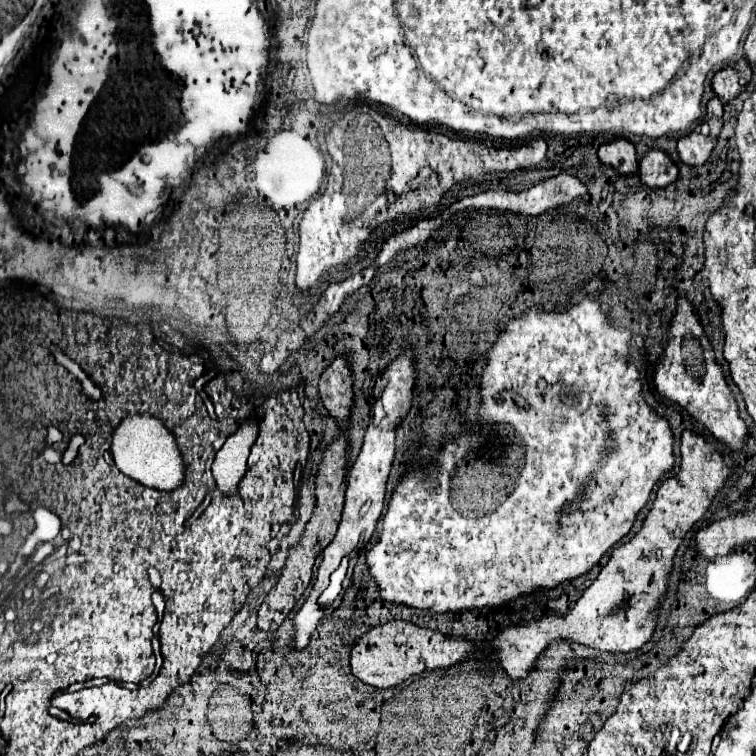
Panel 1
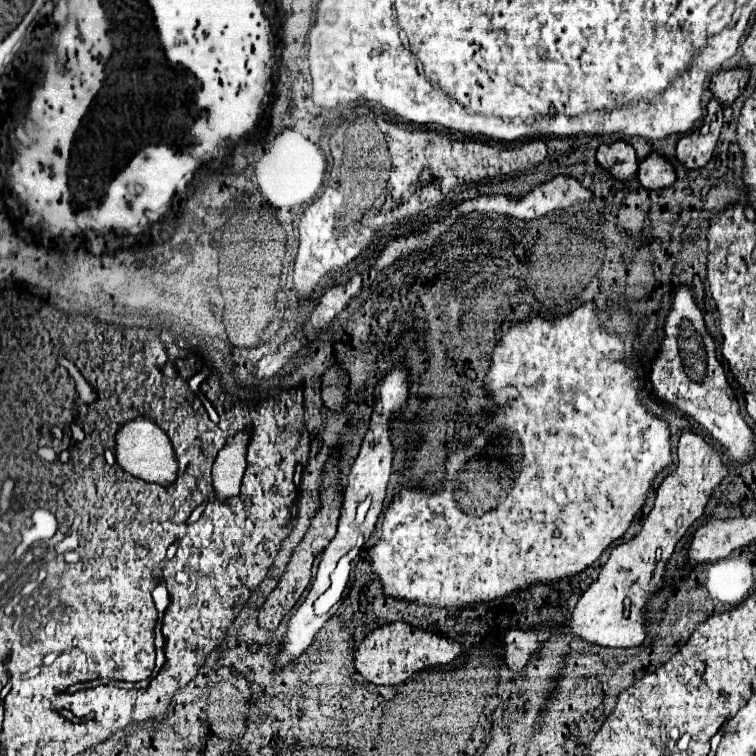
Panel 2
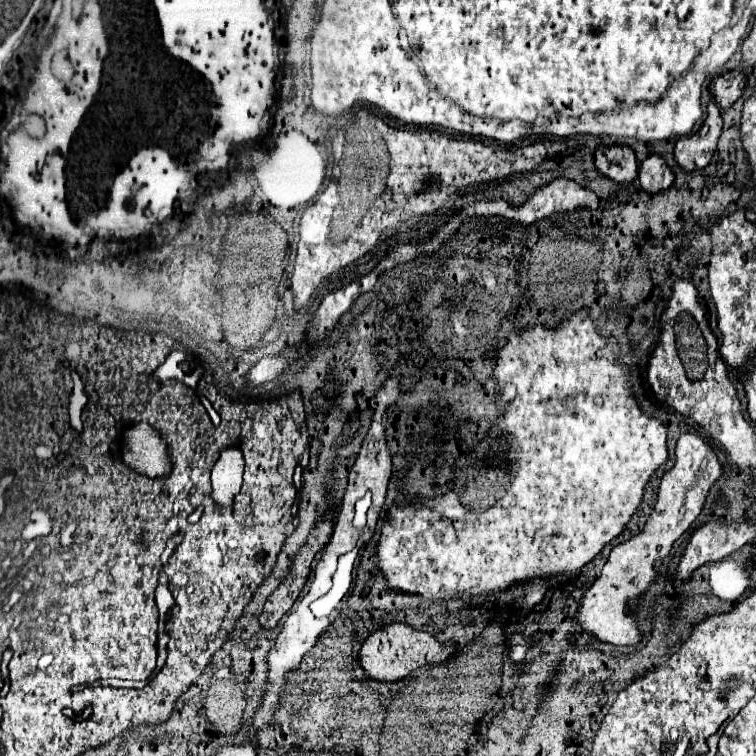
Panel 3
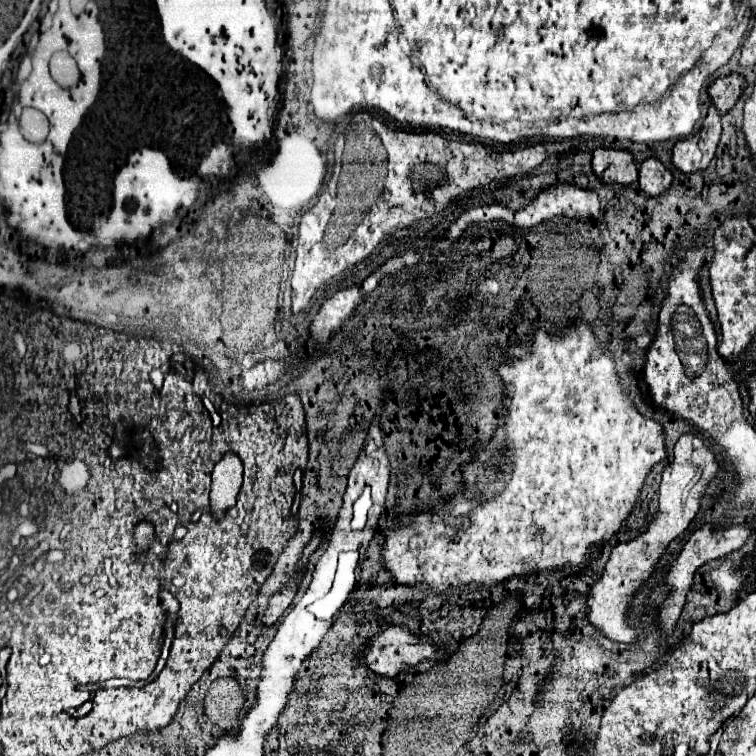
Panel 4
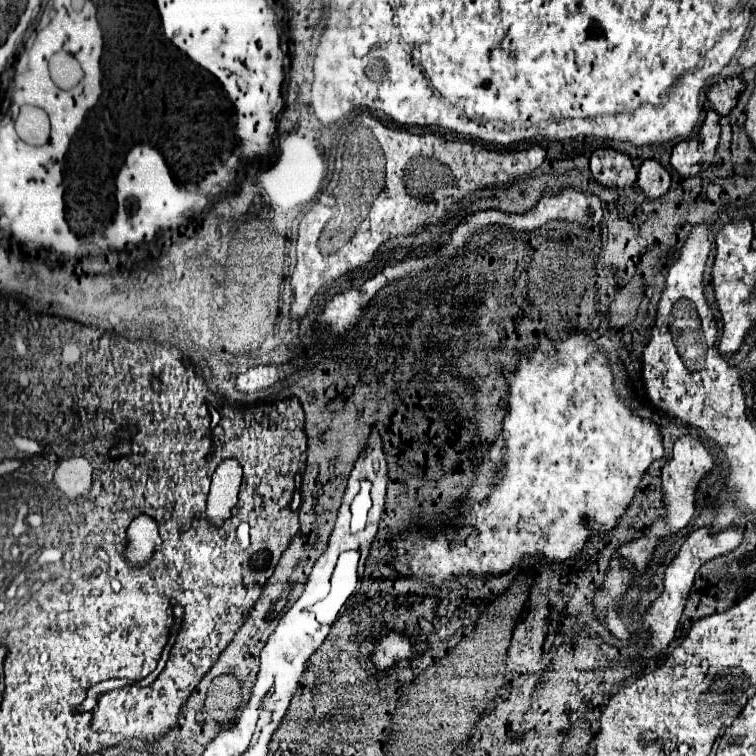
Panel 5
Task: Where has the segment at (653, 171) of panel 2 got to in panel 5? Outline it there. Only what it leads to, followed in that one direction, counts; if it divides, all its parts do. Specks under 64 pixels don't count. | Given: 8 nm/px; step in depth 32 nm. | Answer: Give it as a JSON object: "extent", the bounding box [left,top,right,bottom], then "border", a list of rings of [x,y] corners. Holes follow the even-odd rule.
{"extent":[638,160,670,198],"border":[[[644,160],[638,170],[638,184],[648,198],[660,198],[670,188],[670,172],[658,160]]]}

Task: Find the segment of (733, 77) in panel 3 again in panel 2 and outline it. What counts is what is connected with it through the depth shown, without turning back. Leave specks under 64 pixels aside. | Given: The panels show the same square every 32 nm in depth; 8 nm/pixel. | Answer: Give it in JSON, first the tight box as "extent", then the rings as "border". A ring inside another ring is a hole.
{"extent":[712,68,750,106],"border":[[[732,68],[732,70],[722,70],[712,78],[712,92],[714,98],[718,102],[722,102],[722,106],[728,106],[730,102],[734,102],[740,92],[744,90],[744,86],[748,84],[750,72],[746,68]]]}

